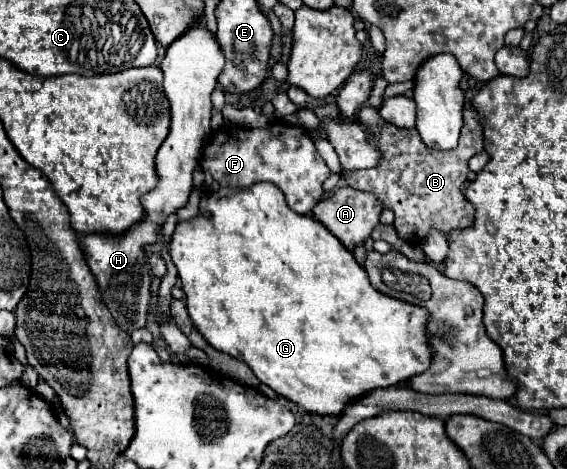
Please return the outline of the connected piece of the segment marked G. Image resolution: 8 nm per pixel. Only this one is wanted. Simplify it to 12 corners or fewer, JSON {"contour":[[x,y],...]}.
{"contour":[[274,184],[220,188],[168,250],[218,352],[340,416],[432,364]]}

